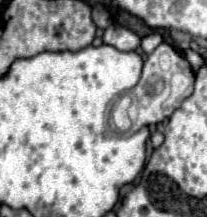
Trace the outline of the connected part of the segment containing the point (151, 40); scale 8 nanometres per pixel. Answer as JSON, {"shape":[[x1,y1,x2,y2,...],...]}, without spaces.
{"shape":[[149,33,149,35,141,37,141,49,143,49,145,53,151,53,161,41,163,41,161,33]]}

